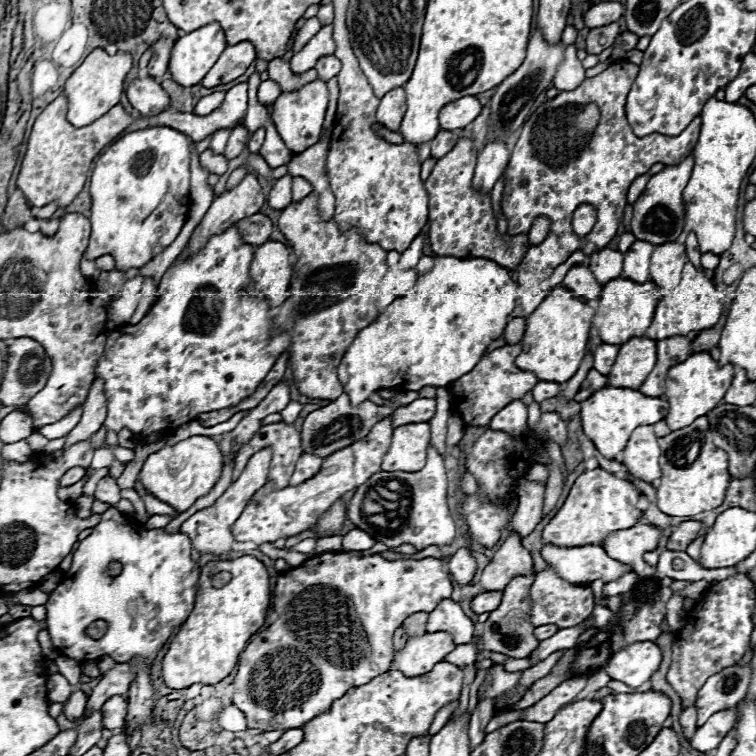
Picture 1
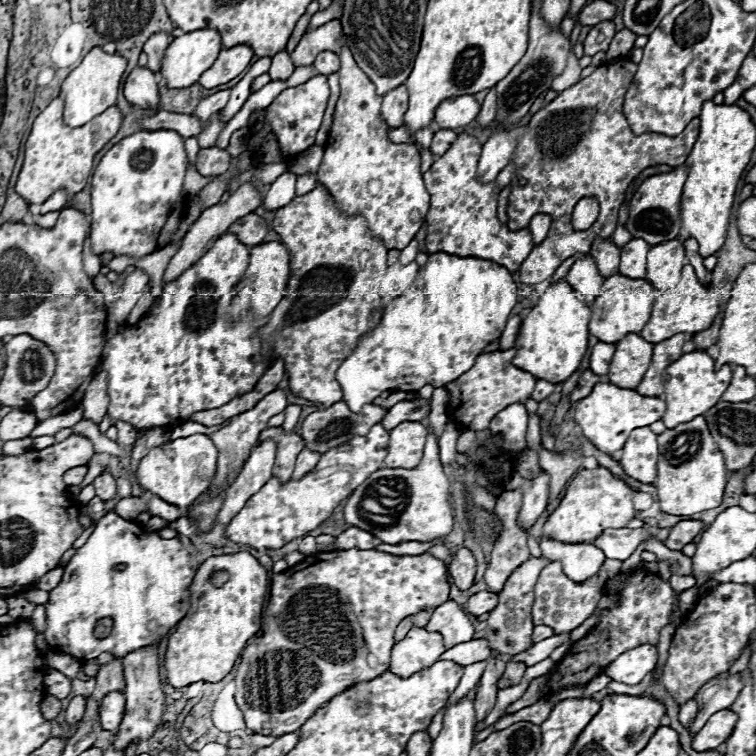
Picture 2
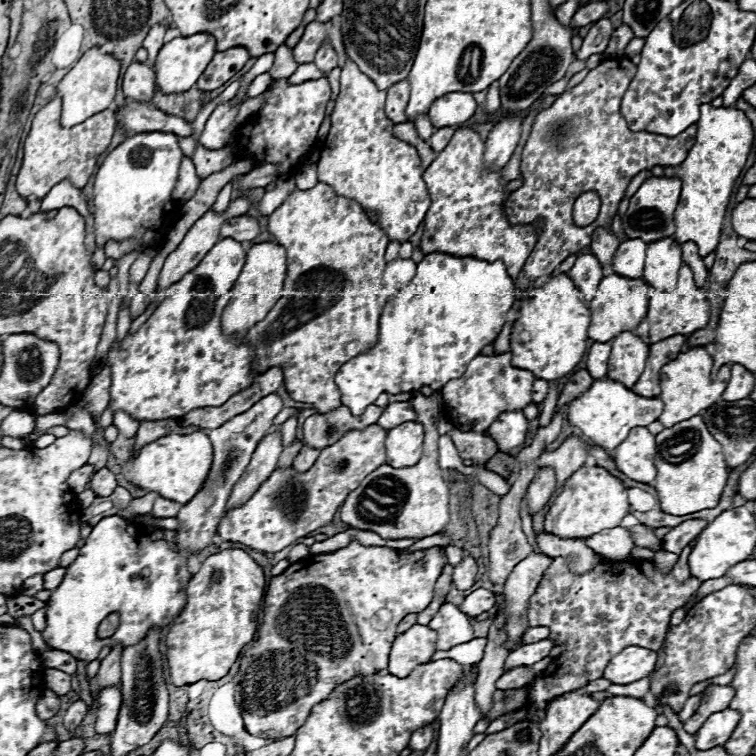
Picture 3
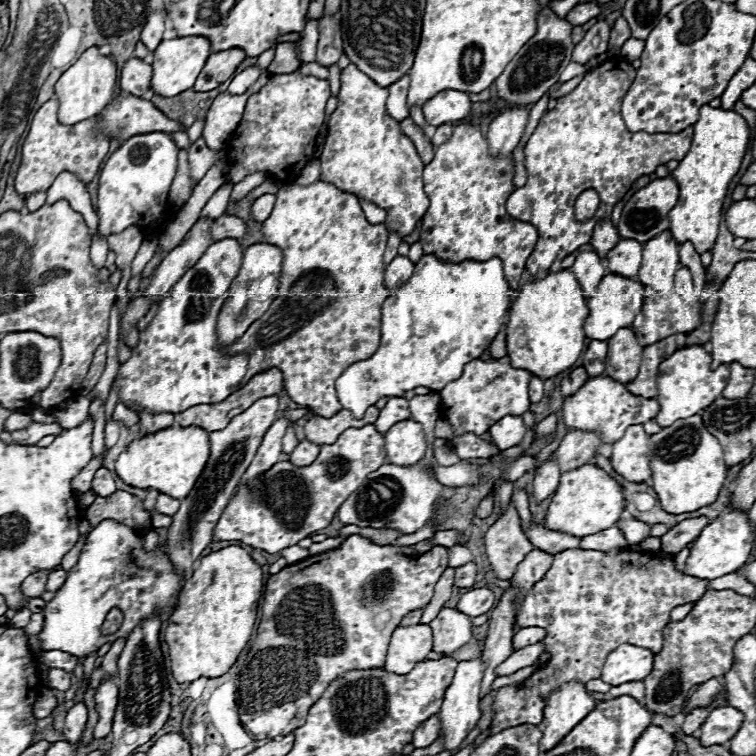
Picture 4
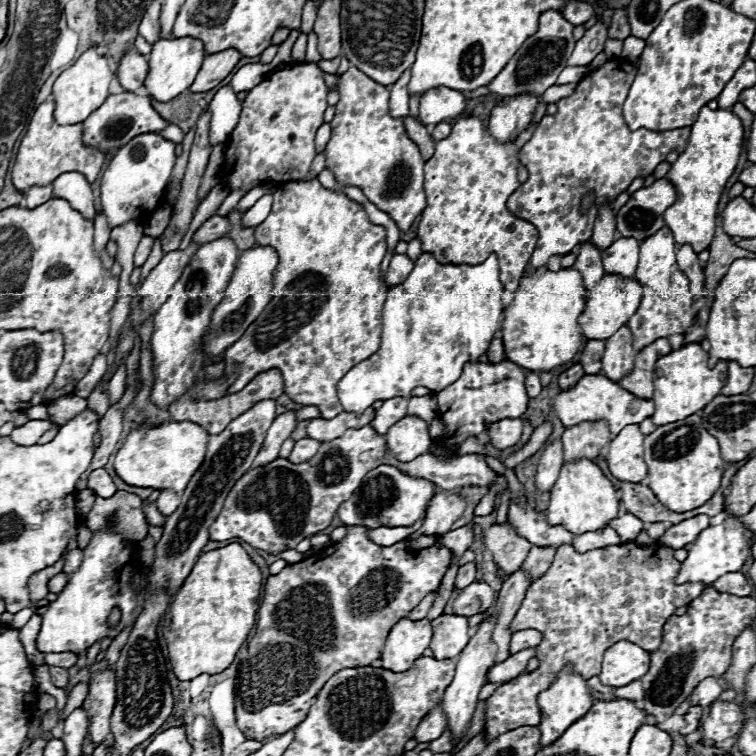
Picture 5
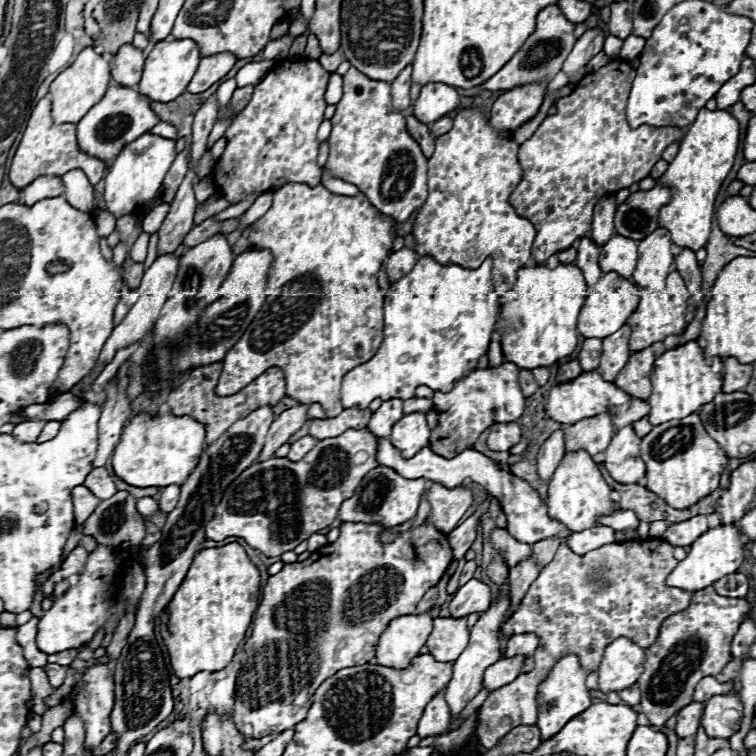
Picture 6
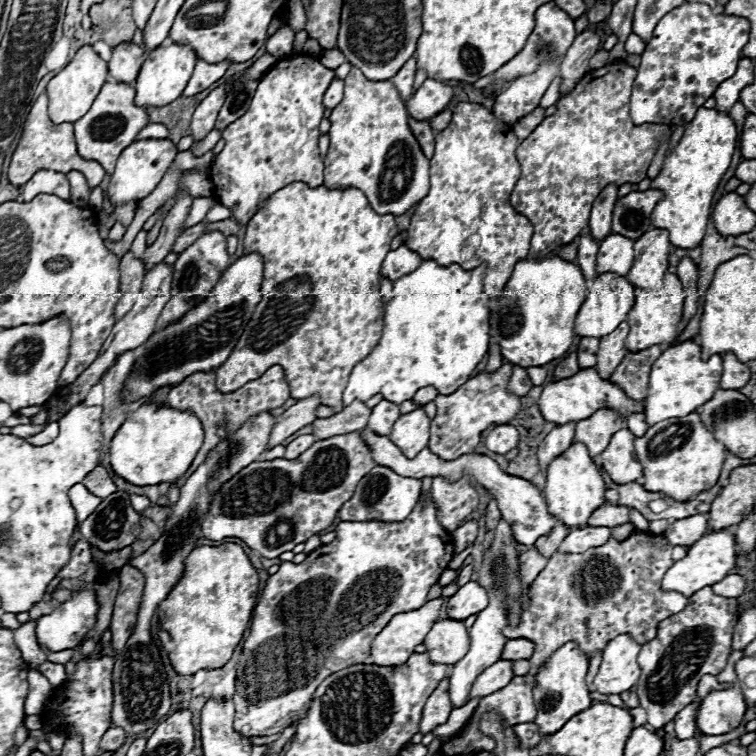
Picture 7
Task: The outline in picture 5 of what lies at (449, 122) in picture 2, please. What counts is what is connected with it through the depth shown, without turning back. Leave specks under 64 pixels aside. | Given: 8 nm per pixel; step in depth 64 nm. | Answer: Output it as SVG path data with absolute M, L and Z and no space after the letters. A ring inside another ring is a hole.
M434 88L420 98L420 122L440 124L458 118L466 108L466 98L462 92L452 88Z

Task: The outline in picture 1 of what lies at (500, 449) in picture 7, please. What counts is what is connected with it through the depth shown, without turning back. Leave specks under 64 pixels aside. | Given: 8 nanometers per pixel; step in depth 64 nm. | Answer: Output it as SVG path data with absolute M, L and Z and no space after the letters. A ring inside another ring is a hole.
M512 400L508 406L504 406L492 420L490 420L490 428L494 430L504 430L504 432L510 432L514 436L518 436L524 426L526 426L526 418L528 418L528 412L526 412L526 404L522 400Z

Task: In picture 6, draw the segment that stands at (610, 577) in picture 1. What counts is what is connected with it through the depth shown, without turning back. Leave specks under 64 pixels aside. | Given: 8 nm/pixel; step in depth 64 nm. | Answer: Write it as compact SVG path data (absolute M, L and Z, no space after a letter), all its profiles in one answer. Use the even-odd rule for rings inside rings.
M382 438L380 446L378 446L378 462L388 466L388 468L394 468L404 478L426 478L426 480L438 482L438 484L442 484L446 488L456 488L464 480L470 478L470 482L476 482L476 484L484 486L490 496L500 500L500 506L502 506L502 510L506 512L506 518L508 518L508 532L520 542L536 544L536 542L540 542L544 538L566 538L568 534L572 534L564 524L548 518L546 504L540 500L538 492L530 488L528 482L502 472L498 466L494 466L494 462L488 456L484 456L484 454L480 454L476 450L464 450L456 458L440 458L430 448L424 448L414 458L404 460L400 456L400 452L386 438Z

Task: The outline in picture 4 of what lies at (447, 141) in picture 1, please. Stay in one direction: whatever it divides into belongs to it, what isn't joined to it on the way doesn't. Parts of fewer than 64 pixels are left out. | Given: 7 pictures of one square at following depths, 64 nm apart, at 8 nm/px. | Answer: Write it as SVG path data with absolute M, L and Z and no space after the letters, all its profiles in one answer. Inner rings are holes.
M452 124L438 126L438 128L436 128L436 134L432 136L432 144L434 144L434 146L444 144L444 142L446 142L446 140L452 136L452 130L454 130L454 126L452 126Z

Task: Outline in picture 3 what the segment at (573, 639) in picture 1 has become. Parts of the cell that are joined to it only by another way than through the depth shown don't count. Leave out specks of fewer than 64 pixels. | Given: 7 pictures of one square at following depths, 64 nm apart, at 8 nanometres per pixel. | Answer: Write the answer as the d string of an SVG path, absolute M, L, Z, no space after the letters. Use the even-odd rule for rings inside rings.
M548 638L540 640L540 642L534 642L534 644L524 644L522 648L510 652L510 656L506 658L504 670L516 668L516 666L532 666L532 664L540 662L542 658L546 658L554 646L556 644L552 640L548 640Z

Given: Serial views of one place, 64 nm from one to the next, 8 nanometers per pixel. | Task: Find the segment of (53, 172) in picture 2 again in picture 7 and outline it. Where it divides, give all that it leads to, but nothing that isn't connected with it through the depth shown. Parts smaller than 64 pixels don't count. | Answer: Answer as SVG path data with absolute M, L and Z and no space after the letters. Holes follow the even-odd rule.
M42 94L26 122L24 122L24 132L22 132L22 138L12 154L12 160L10 160L10 168L8 168L8 180L14 184L14 186L22 186L26 184L38 170L54 170L54 172L62 172L62 174L68 174L70 170L80 170L86 180L88 180L88 186L90 188L96 188L102 178L104 178L104 168L94 162L94 160L84 160L78 150L76 150L76 142L74 142L74 126L72 124L54 124L50 118L48 118L48 98L46 94Z

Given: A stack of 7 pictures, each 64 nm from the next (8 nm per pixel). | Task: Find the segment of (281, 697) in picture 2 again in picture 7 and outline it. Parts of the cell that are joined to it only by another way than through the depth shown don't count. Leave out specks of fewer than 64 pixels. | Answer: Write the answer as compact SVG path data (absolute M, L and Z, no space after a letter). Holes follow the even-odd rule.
M428 496L428 500L418 502L412 514L402 522L340 522L334 542L316 548L302 564L282 562L258 598L250 636L244 642L234 694L234 730L246 738L272 736L304 718L308 710L304 706L312 700L316 686L328 678L328 674L364 664L366 658L370 658L372 638L394 614L418 610L426 602L428 590L438 582L452 556L452 536L438 524L436 506Z

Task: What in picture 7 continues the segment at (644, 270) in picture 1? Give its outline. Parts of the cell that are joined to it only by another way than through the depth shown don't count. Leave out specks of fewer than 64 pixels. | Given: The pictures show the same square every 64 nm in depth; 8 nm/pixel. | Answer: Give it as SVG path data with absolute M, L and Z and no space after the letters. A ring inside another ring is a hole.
M610 234L600 242L596 272L604 274L604 270L612 270L614 274L628 274L634 258L634 240L624 238L620 234Z

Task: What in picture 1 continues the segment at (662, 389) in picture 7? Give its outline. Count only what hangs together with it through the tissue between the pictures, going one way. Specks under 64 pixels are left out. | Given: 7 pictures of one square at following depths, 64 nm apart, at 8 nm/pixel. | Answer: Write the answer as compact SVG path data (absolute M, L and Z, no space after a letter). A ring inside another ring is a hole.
M700 352L700 354L692 354L688 360L684 362L678 362L674 364L670 370L668 370L668 378L666 378L666 400L670 402L670 410L668 410L668 416L664 418L666 424L670 426L670 430L680 430L684 426L690 426L696 418L708 414L710 410L714 410L730 382L732 382L732 376L734 376L734 366L732 364L724 364L720 366L710 354L706 352Z

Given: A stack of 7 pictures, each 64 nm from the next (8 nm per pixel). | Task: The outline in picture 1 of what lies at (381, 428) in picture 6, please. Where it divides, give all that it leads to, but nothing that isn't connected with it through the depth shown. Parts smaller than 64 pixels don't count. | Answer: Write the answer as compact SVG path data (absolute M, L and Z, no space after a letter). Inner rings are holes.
M418 398L408 406L400 406L392 414L392 426L404 426L404 422L430 422L436 414L436 398Z

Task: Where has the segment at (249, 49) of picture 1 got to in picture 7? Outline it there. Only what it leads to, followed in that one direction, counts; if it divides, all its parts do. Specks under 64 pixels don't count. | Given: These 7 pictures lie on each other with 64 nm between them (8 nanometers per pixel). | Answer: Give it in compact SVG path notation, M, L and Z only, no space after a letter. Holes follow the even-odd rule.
M198 60L196 62L196 68L194 68L194 74L184 90L184 96L196 96L200 94L202 90L206 90L208 86L212 86L216 80L220 80L224 76L224 72L228 70L232 62L224 60L224 62L206 62L206 60Z

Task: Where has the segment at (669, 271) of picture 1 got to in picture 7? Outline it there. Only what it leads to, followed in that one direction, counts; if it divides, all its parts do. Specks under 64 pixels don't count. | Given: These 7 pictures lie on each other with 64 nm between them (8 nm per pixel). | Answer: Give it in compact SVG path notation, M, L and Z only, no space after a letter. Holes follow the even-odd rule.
M656 228L646 232L634 242L634 264L628 272L628 282L640 290L660 290L664 286L664 274L668 272L670 256L668 230Z

